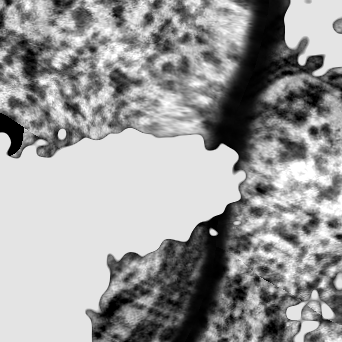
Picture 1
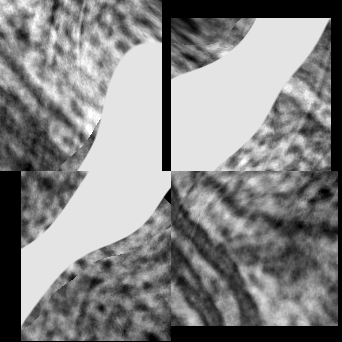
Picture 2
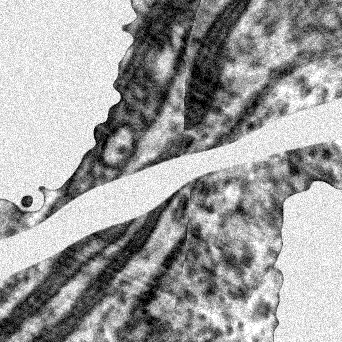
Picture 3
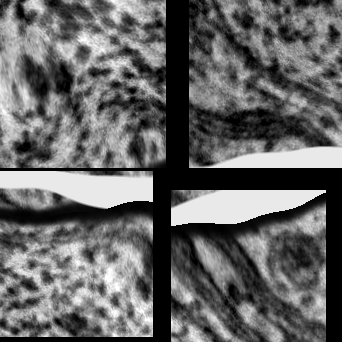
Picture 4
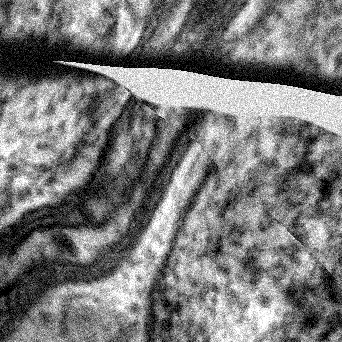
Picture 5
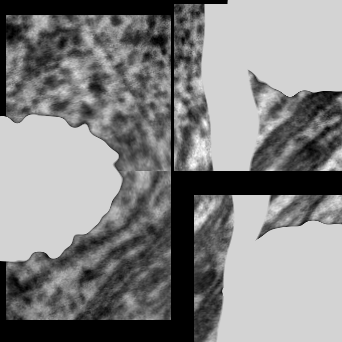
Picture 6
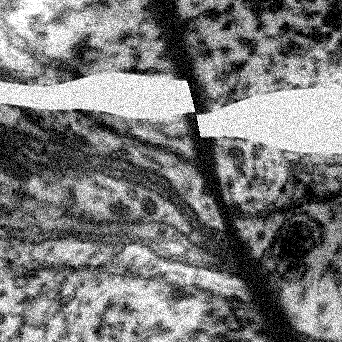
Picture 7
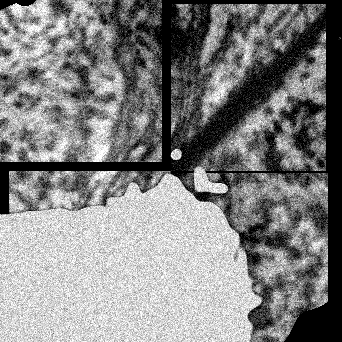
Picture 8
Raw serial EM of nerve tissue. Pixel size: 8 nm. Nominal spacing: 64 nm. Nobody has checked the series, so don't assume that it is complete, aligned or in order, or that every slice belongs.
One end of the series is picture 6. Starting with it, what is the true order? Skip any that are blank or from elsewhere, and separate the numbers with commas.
6, 2, 1, 7, 8, 5, 4, 3

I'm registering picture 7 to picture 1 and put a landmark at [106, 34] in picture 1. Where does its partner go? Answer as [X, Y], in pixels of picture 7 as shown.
[223, 38]

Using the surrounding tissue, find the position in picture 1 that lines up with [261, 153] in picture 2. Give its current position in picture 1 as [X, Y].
[267, 223]

